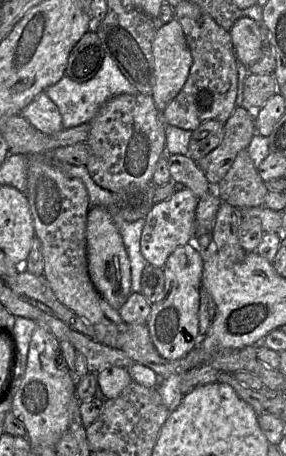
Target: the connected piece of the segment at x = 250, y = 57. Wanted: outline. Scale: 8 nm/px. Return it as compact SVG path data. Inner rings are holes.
M239 18L230 30L237 58L248 68L263 55L263 38L259 24L249 18Z

